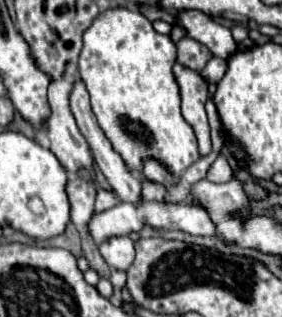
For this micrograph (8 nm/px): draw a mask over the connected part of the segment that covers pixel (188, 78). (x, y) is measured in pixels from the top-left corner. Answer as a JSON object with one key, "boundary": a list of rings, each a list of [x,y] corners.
{"boundary":[[[175,63],[173,73],[179,81],[181,89],[181,113],[183,119],[193,127],[197,143],[199,143],[199,155],[211,153],[211,135],[209,135],[209,123],[205,113],[205,101],[207,101],[207,81],[197,73],[189,71],[187,67],[181,67]]]}

